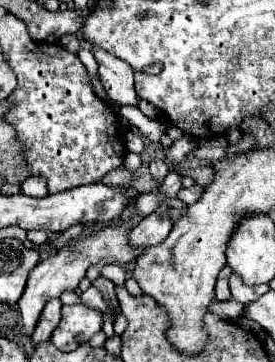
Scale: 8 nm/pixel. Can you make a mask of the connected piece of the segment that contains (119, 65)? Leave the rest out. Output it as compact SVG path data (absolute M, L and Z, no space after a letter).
M93 48L93 56L99 64L99 78L111 98L117 104L137 104L137 94L133 86L133 70L119 58L103 52L101 48Z

